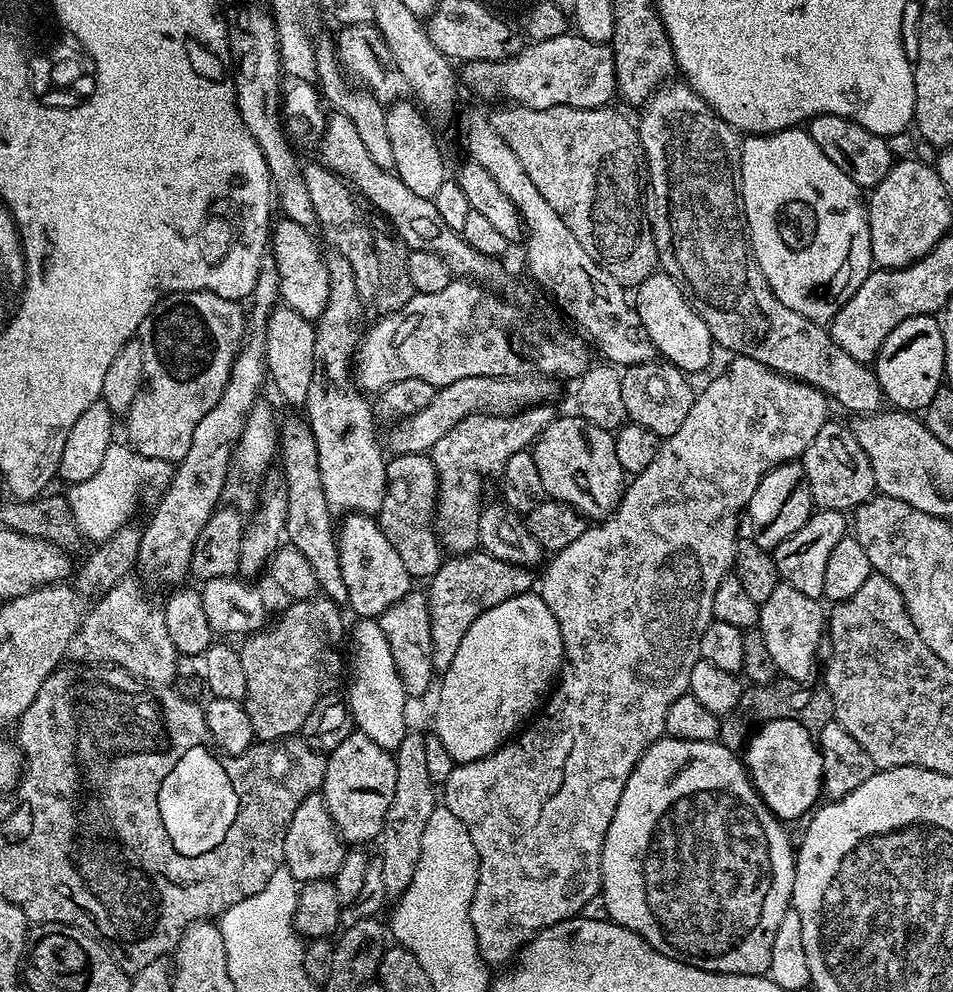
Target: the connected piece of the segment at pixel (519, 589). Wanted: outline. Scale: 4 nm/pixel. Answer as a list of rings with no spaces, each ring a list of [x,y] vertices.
[[[483,550],[453,555],[445,559],[440,569],[430,577],[429,588],[426,588],[428,605],[430,606],[430,642],[432,643],[432,667],[442,674],[454,662],[454,654],[458,654],[458,645],[466,638],[466,630],[488,608],[498,606],[498,602],[506,602],[506,598],[521,596],[524,592],[532,592],[534,588],[533,569],[514,566],[510,562],[502,562]]]

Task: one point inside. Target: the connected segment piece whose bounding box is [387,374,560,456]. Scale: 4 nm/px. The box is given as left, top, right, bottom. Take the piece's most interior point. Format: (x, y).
(496, 395)

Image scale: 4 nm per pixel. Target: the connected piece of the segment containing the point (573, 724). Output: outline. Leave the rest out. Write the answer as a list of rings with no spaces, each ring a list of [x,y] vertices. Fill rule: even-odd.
[[[733,355],[725,372],[720,372],[704,389],[695,393],[690,414],[682,421],[682,427],[674,430],[667,438],[660,440],[660,449],[656,452],[654,462],[646,466],[637,476],[627,481],[620,505],[611,516],[593,523],[585,532],[570,542],[561,552],[555,553],[547,561],[548,569],[544,577],[538,580],[538,595],[546,602],[550,614],[554,614],[554,622],[558,622],[558,630],[562,634],[564,647],[564,662],[554,691],[549,695],[542,711],[517,735],[503,744],[498,751],[492,752],[486,758],[475,760],[469,764],[456,764],[450,778],[442,786],[442,804],[470,830],[470,842],[474,842],[474,850],[478,854],[480,869],[478,882],[474,890],[474,898],[470,906],[470,922],[474,926],[474,934],[478,938],[478,950],[485,964],[508,966],[515,961],[519,951],[532,937],[543,928],[554,926],[571,916],[579,916],[592,899],[597,899],[600,887],[600,871],[602,870],[602,850],[606,842],[606,834],[610,830],[610,822],[614,818],[614,810],[618,810],[618,798],[622,798],[622,790],[626,790],[626,782],[634,770],[634,766],[646,754],[646,750],[654,741],[665,735],[666,710],[670,710],[670,702],[674,698],[688,692],[690,674],[699,662],[702,630],[710,626],[713,620],[714,594],[718,590],[718,582],[733,571],[736,559],[736,527],[742,524],[742,513],[747,509],[754,490],[758,490],[758,482],[774,466],[786,463],[787,460],[800,460],[806,446],[814,442],[818,430],[829,423],[829,397],[819,388],[806,384],[802,380],[794,380],[791,376],[783,376],[773,368],[767,368],[762,362],[754,362],[754,358]]]

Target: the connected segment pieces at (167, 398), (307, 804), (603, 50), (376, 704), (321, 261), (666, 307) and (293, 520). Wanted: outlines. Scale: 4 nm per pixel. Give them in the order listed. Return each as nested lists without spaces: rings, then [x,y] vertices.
[[[172,292],[164,296],[150,310],[150,314],[141,326],[138,339],[142,346],[142,370],[144,378],[140,389],[126,413],[128,420],[127,443],[138,454],[146,458],[158,458],[179,462],[186,458],[190,442],[194,438],[194,429],[198,422],[214,410],[226,382],[234,358],[240,353],[240,346],[246,335],[246,312],[235,300],[227,300],[213,292]]]
[[[311,792],[306,798],[302,798],[286,830],[283,867],[288,868],[290,874],[301,885],[319,880],[331,880],[342,867],[345,851],[345,841],[340,839],[340,834],[336,831],[323,795],[320,792]]]
[[[565,34],[538,40],[505,60],[470,60],[463,65],[462,80],[486,99],[501,96],[501,101],[522,108],[546,110],[554,106],[603,108],[617,95],[614,58],[608,44],[590,42],[579,34]]]
[[[360,618],[355,621],[357,624],[350,628],[350,648],[352,644],[352,660],[350,656],[350,676],[352,681],[348,684],[348,696],[346,703],[348,709],[352,711],[353,725],[366,738],[378,742],[385,750],[395,753],[398,746],[402,746],[402,738],[410,731],[410,724],[404,717],[404,700],[406,693],[402,686],[402,678],[398,678],[398,668],[394,666],[393,655],[390,654],[390,644],[386,642],[386,634],[382,634],[382,626],[379,619]]]
[[[280,218],[270,232],[270,258],[278,266],[282,304],[297,311],[302,318],[315,322],[320,319],[322,310],[326,310],[326,302],[330,298],[330,278],[325,253],[320,253],[321,245],[312,241],[312,234],[298,222]]]
[[[662,270],[653,272],[635,289],[634,307],[646,334],[650,334],[650,342],[654,342],[657,353],[667,363],[685,374],[693,374],[702,371],[711,362],[714,341],[710,330],[706,330],[706,322],[702,322],[692,309],[674,278]]]
[[[292,416],[278,428],[278,466],[281,466],[286,486],[287,543],[298,548],[299,553],[310,562],[317,579],[319,591],[335,604],[347,605],[346,581],[342,579],[342,562],[336,546],[337,529],[334,514],[326,502],[326,490],[322,490],[322,474],[318,474],[318,446],[307,419]]]

